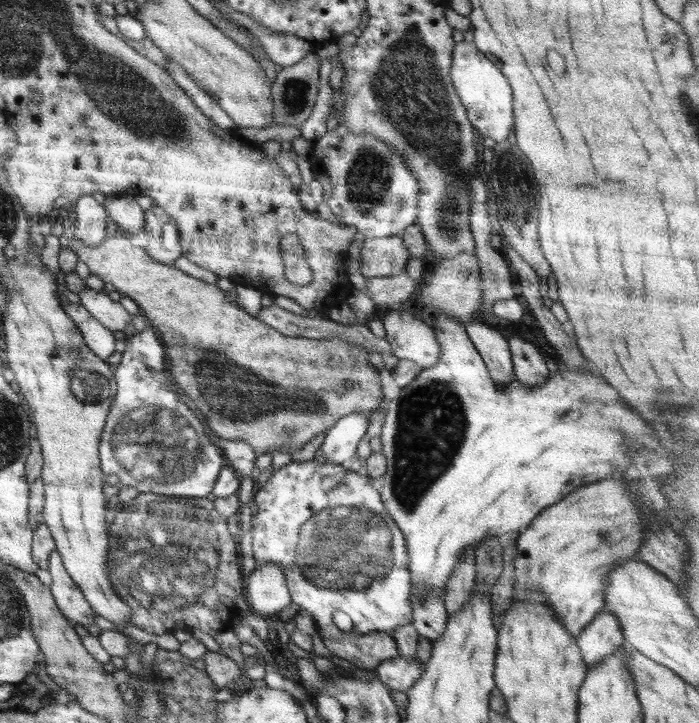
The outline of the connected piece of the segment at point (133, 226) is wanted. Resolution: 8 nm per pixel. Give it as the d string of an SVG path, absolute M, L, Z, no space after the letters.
M131 193L112 194L106 197L102 206L106 209L110 220L132 235L142 230L145 225L145 211L137 201Z

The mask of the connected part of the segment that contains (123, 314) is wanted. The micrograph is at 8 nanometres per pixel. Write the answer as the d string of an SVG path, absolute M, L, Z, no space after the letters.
M86 286L79 292L80 302L90 313L99 319L110 330L128 330L132 322L136 322L137 314L130 314L127 307L116 298L112 298L110 292L93 290Z

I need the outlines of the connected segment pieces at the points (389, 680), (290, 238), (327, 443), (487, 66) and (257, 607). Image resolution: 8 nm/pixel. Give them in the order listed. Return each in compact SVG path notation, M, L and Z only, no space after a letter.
M398 655L396 658L381 662L374 672L391 689L406 692L423 675L424 663L420 659L407 659Z
M294 233L284 235L280 240L279 251L285 267L286 280L298 286L310 283L313 272L310 270L309 259L298 235Z
M352 412L340 418L326 433L318 450L324 454L326 463L348 464L357 452L360 440L366 435L369 420L362 412Z
M461 41L454 46L450 76L458 98L466 109L471 125L484 137L492 138L496 143L506 141L508 134L514 128L513 90L502 71L494 63L490 62L484 54L481 54L473 42Z
M278 565L258 567L244 580L245 600L252 613L270 616L291 603L284 571Z

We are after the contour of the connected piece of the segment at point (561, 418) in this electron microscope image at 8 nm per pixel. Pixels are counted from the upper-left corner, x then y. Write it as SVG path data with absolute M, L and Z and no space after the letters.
M432 310L431 314L435 318L433 327L435 337L440 343L439 361L430 368L423 368L422 372L408 386L402 388L398 398L388 401L388 412L386 412L386 421L380 437L383 444L381 453L386 458L387 466L387 471L382 476L384 484L382 484L380 494L393 522L407 542L409 573L411 574L411 602L418 595L435 594L443 598L448 577L454 570L455 564L460 560L460 553L468 546L476 546L481 540L484 540L484 537L498 538L510 531L521 532L544 509L570 495L577 487L586 486L605 478L615 478L618 474L631 471L630 453L634 448L646 448L646 450L654 450L654 452L660 448L660 442L656 442L656 438L652 434L652 428L644 422L644 418L640 418L640 414L632 412L624 402L620 402L620 396L616 394L616 390L612 390L608 386L608 382L604 382L604 378L600 378L596 374L570 370L564 364L559 364L556 372L552 373L547 381L536 386L522 384L515 378L515 374L509 385L495 385L488 367L469 339L462 322L450 313Z

